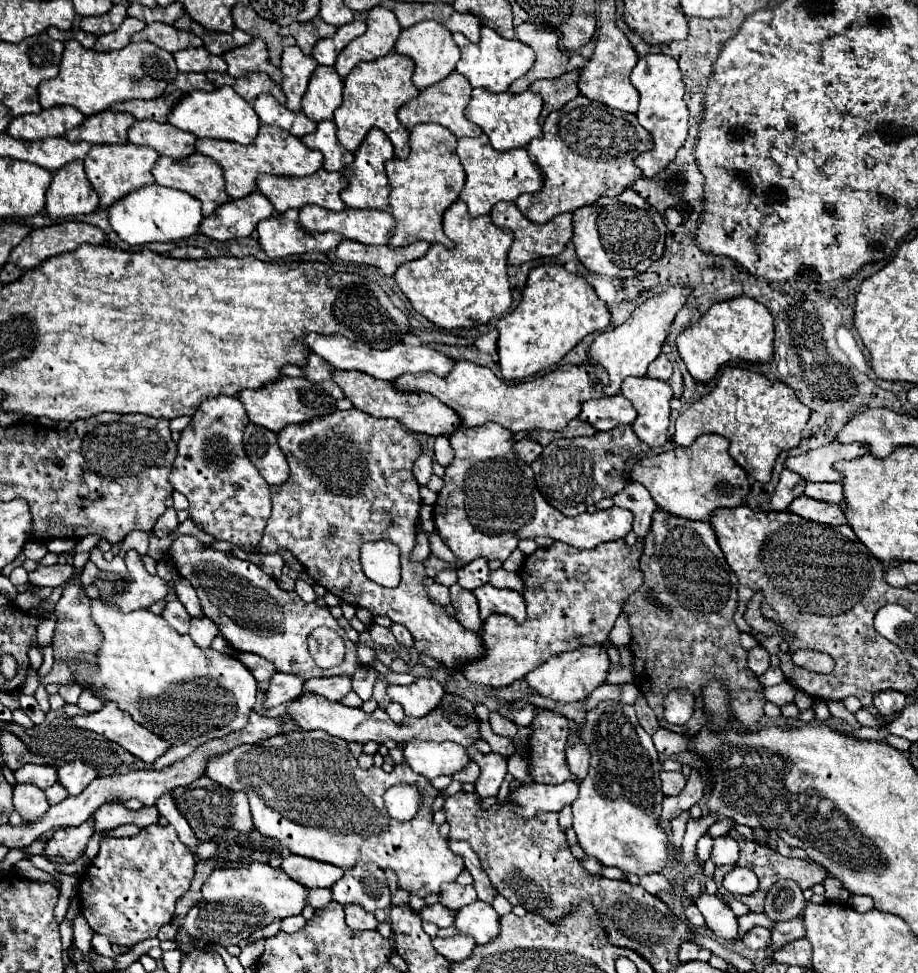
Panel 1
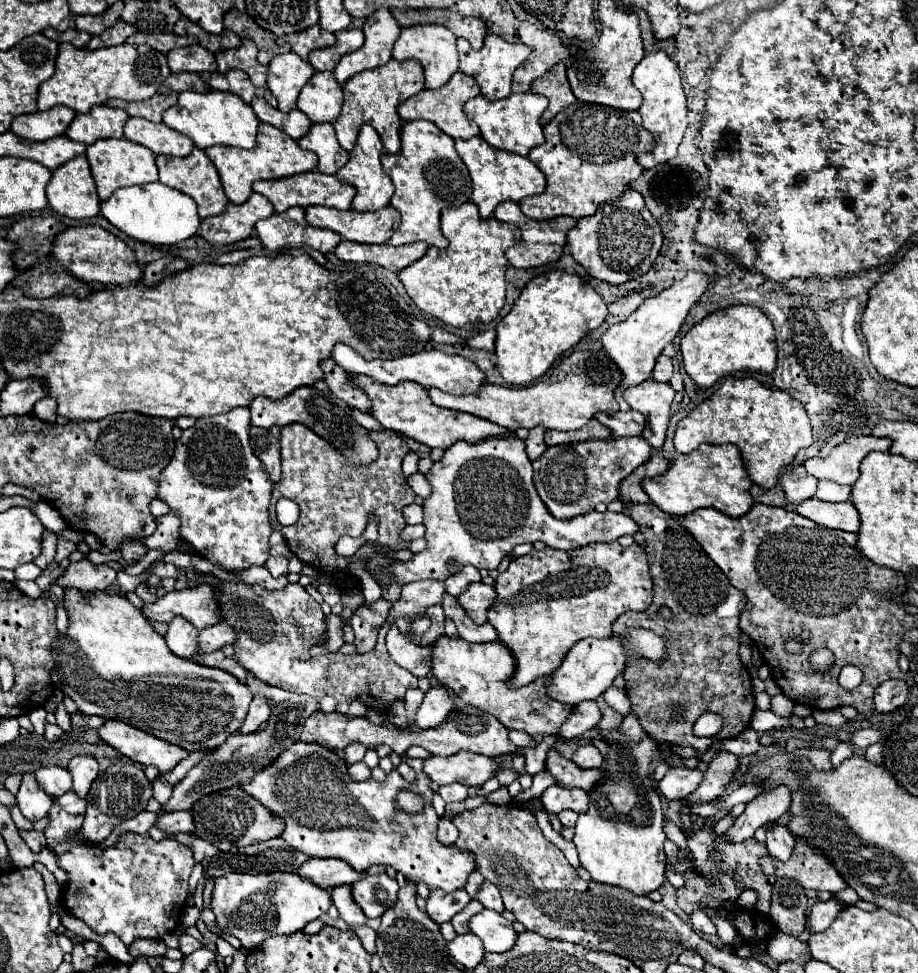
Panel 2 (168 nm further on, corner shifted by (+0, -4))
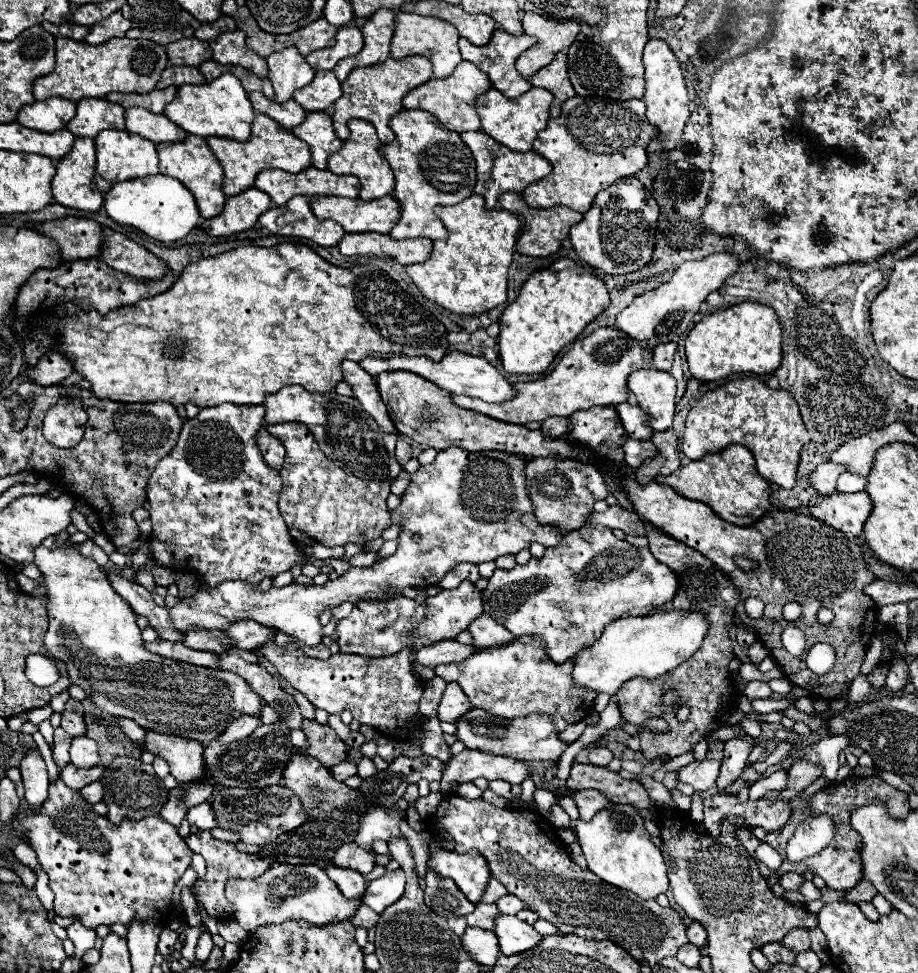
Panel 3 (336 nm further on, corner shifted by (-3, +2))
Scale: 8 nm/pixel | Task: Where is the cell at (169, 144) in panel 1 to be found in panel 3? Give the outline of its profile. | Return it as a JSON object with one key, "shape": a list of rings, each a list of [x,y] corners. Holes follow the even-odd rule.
{"shape":[[[144,108],[126,110],[126,130],[138,134],[154,144],[160,142],[180,142],[186,138],[186,132],[170,122],[164,114],[154,114]]]}

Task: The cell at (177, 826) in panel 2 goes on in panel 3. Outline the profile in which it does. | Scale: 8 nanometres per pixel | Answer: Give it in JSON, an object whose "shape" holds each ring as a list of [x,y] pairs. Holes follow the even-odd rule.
{"shape":[[[202,802],[192,808],[192,824],[202,828],[202,830],[212,830],[216,828],[216,814],[208,802]]]}

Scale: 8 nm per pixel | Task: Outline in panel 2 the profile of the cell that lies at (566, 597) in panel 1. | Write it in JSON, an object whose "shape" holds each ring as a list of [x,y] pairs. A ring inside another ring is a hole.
{"shape":[[[619,542],[583,546],[581,550],[555,550],[545,548],[541,552],[531,550],[527,556],[515,558],[505,572],[495,580],[497,602],[489,608],[487,620],[497,630],[497,636],[515,658],[515,672],[507,680],[509,688],[519,688],[535,678],[551,674],[563,660],[563,656],[583,638],[609,638],[611,624],[625,610],[647,610],[651,604],[653,582],[649,574],[647,554],[643,546],[631,544],[623,548]]]}

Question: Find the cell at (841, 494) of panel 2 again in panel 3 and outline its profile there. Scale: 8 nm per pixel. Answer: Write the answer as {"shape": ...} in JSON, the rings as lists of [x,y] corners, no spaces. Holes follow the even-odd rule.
{"shape":[[[844,472],[838,478],[836,490],[838,492],[862,492],[866,488],[866,478],[854,472]]]}

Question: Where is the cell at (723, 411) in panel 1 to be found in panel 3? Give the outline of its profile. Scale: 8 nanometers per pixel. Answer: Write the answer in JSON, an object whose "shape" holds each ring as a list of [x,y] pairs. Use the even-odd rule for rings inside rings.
{"shape":[[[752,376],[730,380],[724,386],[706,392],[688,412],[682,452],[690,460],[700,460],[706,454],[720,452],[730,444],[742,444],[752,450],[762,478],[778,484],[780,488],[794,488],[800,450],[804,444],[808,444],[808,430],[804,428],[792,394],[772,390],[762,380]]]}

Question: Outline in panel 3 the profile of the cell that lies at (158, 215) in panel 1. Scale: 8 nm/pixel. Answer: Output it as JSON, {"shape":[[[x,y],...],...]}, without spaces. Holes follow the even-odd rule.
{"shape":[[[164,174],[114,184],[104,194],[104,208],[114,222],[134,226],[142,230],[146,236],[164,244],[184,238],[200,222],[196,202],[188,188],[184,188],[178,180],[170,180]]]}

